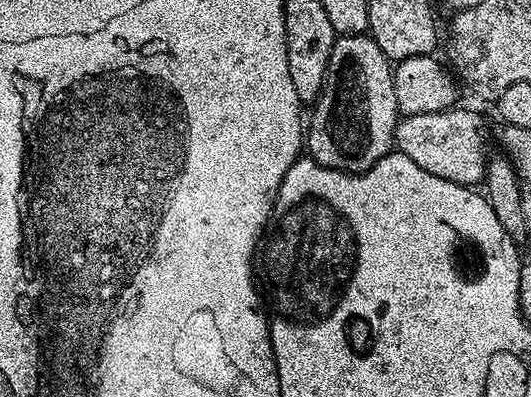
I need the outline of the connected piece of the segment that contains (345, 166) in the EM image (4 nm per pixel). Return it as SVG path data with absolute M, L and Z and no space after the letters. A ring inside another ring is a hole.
M348 33L336 36L319 97L309 113L305 149L314 161L345 173L364 173L385 154L392 152L400 111L394 94L392 62L370 35Z

